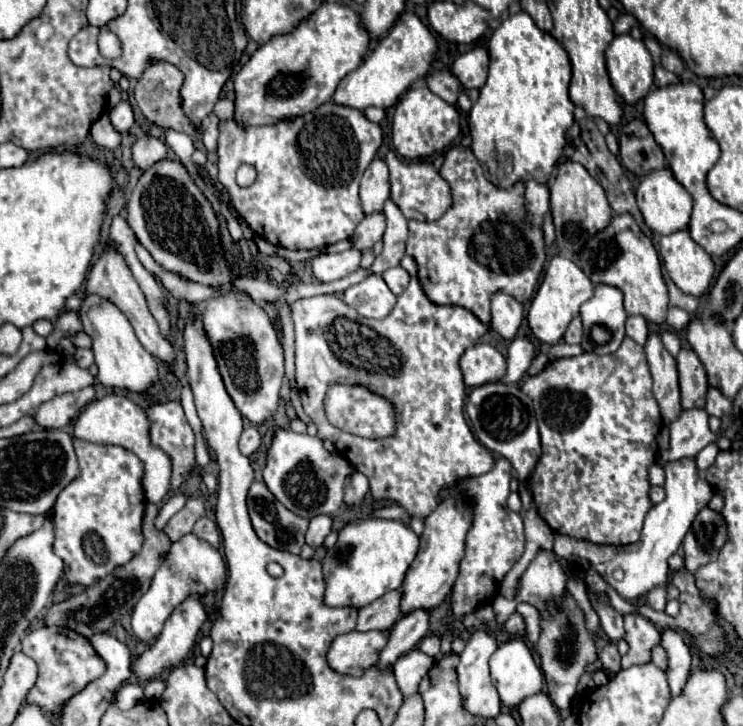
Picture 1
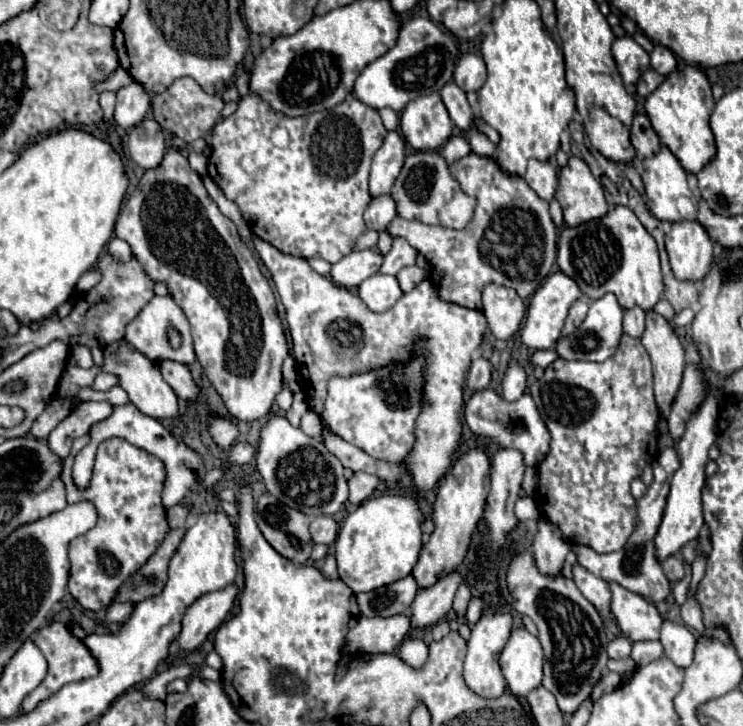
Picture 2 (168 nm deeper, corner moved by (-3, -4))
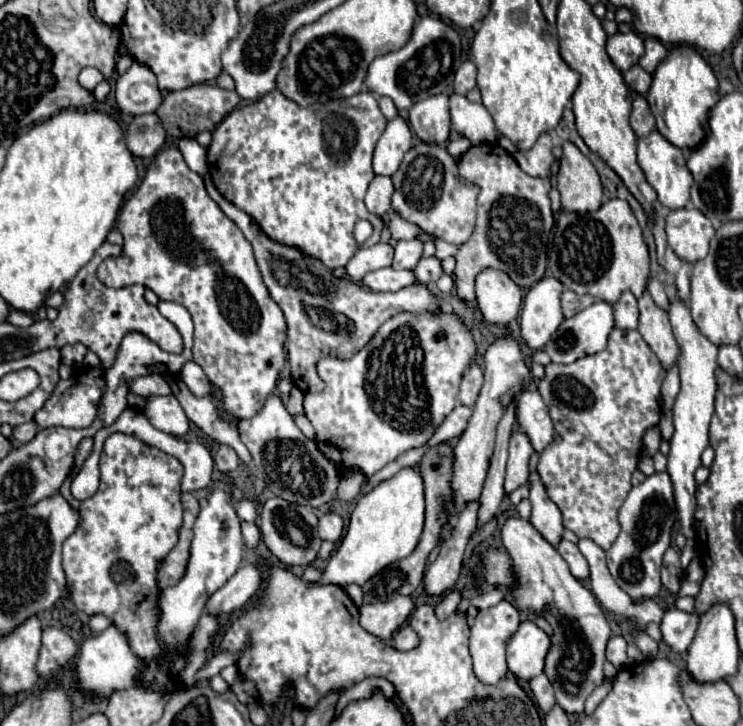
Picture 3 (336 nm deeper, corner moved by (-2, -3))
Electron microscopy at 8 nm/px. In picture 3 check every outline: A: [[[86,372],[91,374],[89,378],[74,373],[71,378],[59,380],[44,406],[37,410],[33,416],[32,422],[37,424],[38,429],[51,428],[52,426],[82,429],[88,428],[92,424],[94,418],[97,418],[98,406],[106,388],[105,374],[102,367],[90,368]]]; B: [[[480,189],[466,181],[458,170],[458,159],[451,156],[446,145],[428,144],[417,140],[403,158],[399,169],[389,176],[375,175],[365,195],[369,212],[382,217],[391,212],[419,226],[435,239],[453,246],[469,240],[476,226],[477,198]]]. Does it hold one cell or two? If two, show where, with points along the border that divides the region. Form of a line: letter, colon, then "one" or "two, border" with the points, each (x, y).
A: one
B: two, border (391, 177), (393, 184), (390, 201), (391, 211)

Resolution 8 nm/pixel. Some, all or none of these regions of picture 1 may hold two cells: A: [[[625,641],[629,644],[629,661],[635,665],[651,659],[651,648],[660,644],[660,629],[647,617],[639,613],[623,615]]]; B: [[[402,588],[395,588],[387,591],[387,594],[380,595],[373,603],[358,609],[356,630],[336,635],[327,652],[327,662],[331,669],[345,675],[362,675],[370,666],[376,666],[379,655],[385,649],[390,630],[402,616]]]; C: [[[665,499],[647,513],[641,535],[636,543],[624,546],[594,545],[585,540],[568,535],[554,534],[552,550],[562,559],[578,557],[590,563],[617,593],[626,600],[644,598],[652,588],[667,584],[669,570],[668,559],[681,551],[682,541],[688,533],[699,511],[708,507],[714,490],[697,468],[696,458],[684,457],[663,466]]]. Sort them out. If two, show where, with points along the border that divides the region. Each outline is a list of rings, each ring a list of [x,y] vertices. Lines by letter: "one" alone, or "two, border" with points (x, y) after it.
A: one
B: two, border (355, 630), (371, 630), (375, 628), (387, 632)
C: one

